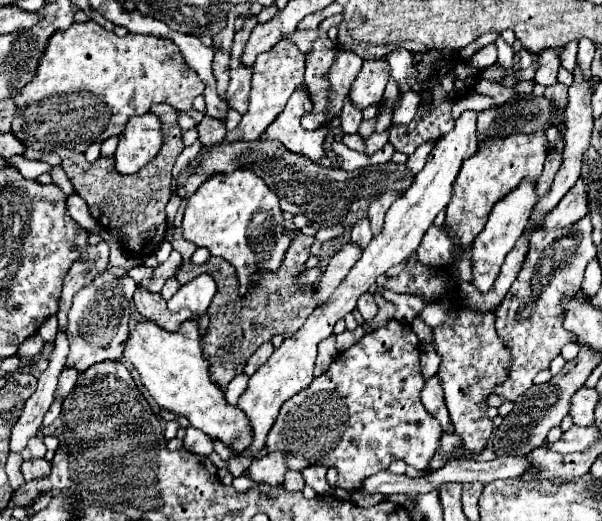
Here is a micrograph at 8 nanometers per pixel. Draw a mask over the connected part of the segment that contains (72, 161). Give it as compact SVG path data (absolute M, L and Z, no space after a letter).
M154 104L150 108L152 114L156 114L162 122L164 132L164 148L160 148L160 156L152 160L152 164L144 166L142 172L136 172L132 176L120 176L118 174L118 188L104 188L108 184L108 162L96 160L88 162L84 154L62 150L62 168L70 182L76 188L76 194L86 200L90 206L90 214L94 220L106 228L122 228L124 238L124 250L128 256L148 256L158 248L158 244L164 240L166 234L166 204L170 200L170 178L172 178L172 166L180 152L184 150L182 142L182 130L178 126L178 112L170 104Z

